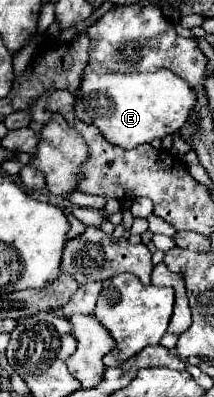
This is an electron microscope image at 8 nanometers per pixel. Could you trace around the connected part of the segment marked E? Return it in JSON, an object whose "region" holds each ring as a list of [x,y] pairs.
{"region":[[[168,69],[156,73],[94,73],[86,71],[82,85],[76,91],[74,113],[80,121],[92,123],[116,147],[134,149],[142,143],[162,139],[178,133],[186,123],[192,105],[196,103],[194,91],[184,79]]]}

